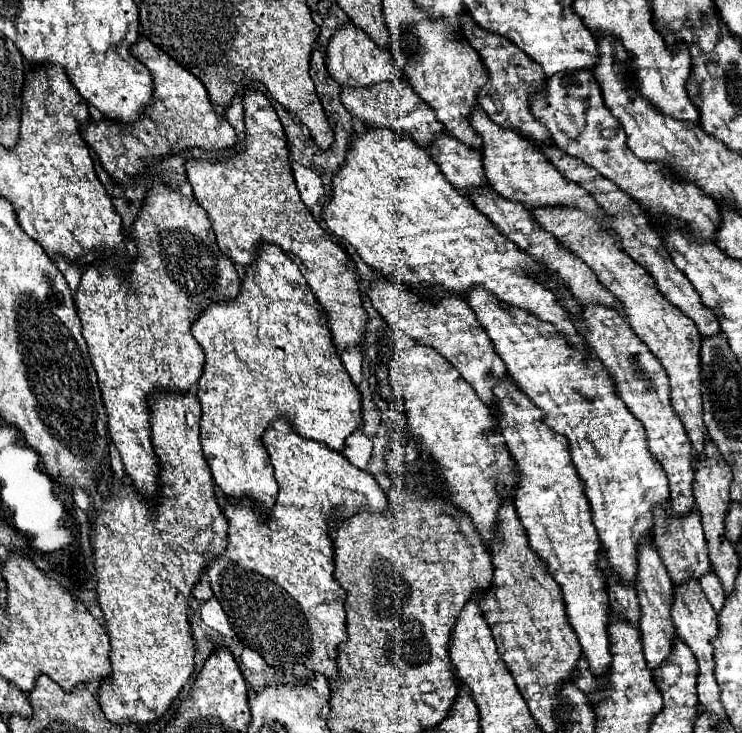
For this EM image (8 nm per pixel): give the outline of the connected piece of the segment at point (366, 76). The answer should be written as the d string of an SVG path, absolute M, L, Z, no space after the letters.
M345 24L331 38L327 46L327 70L341 88L369 88L379 82L391 82L399 74L397 66L391 60L391 52L379 50L375 42L363 30L355 28L353 24Z

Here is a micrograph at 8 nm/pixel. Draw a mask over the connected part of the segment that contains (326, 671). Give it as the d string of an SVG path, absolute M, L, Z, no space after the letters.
M283 418L275 420L265 430L263 444L271 456L279 482L277 502L267 518L259 518L251 502L245 500L237 504L223 500L223 512L229 520L229 546L227 554L221 554L209 564L207 576L215 598L223 606L229 624L243 646L259 652L271 668L291 674L301 682L311 682L315 674L321 674L327 680L339 680L337 654L339 646L347 642L343 606L347 592L333 576L335 554L329 522L335 520L335 514L337 520L345 520L361 510L367 510L369 514L387 514L389 498L369 472L355 468L343 454L325 444L297 436Z

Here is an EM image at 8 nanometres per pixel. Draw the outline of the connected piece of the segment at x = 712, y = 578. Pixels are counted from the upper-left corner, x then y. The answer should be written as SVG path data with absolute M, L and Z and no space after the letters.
M713 572L711 574L705 574L705 578L701 578L701 588L703 588L703 594L707 596L709 604L713 606L713 610L719 614L719 610L725 604L725 594L723 594L723 588L721 588L719 578Z

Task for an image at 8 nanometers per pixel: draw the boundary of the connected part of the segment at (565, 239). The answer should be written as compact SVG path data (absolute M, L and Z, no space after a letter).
M545 208L533 210L537 222L557 236L557 240L579 256L597 276L597 280L625 306L627 322L639 340L659 358L669 380L671 380L671 402L681 418L693 450L703 458L707 428L703 422L703 404L701 404L701 336L691 318L687 318L679 308L675 308L655 286L649 272L639 266L623 248L617 244L613 234L603 234L587 214L581 214L573 208Z

